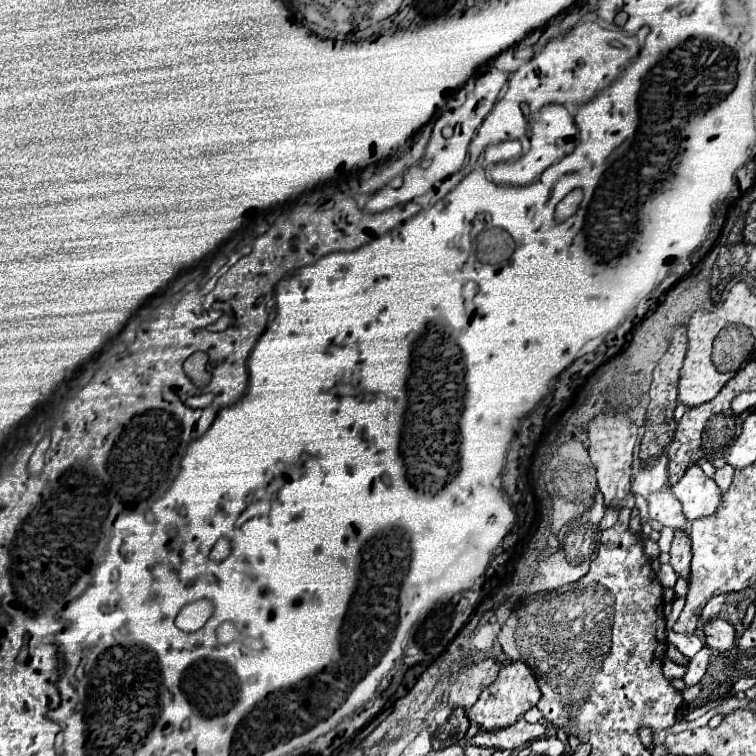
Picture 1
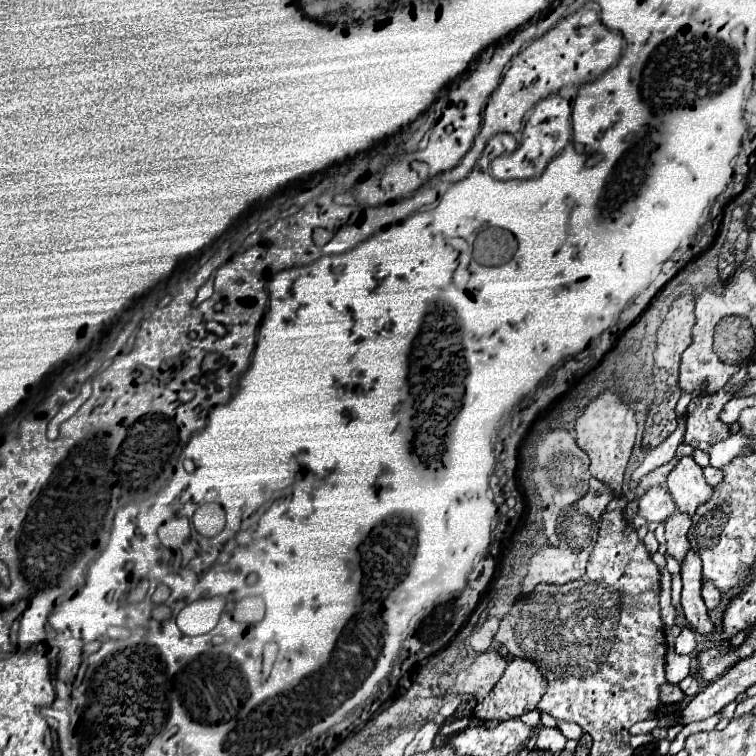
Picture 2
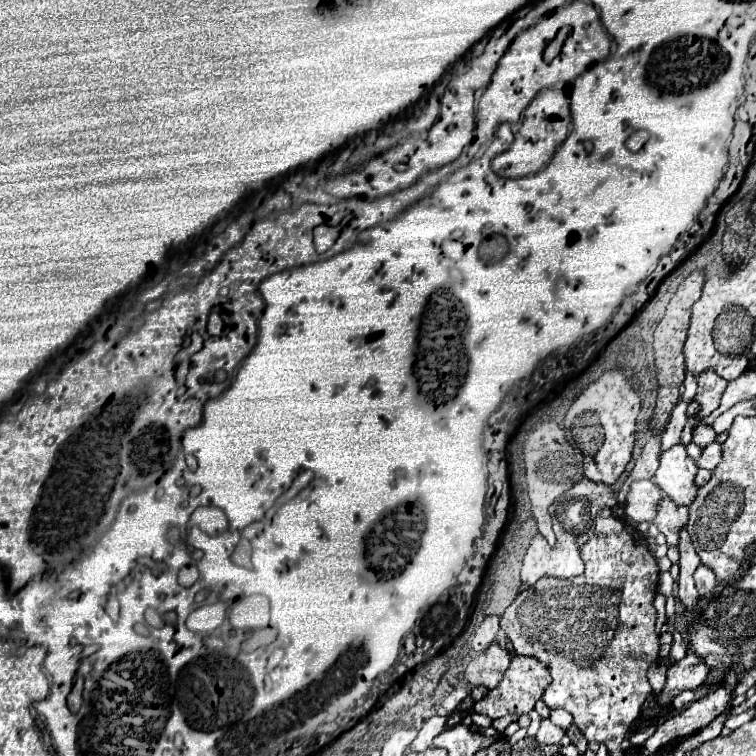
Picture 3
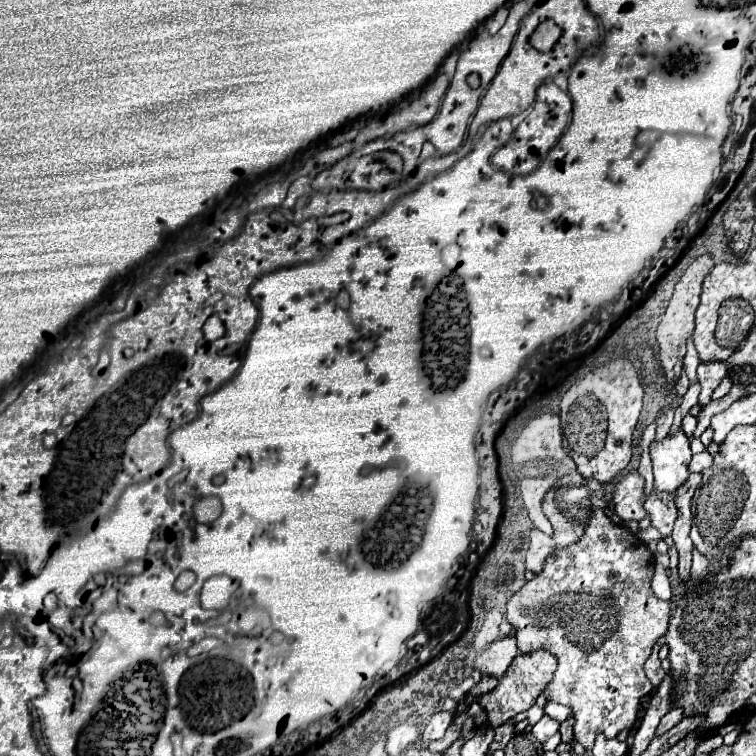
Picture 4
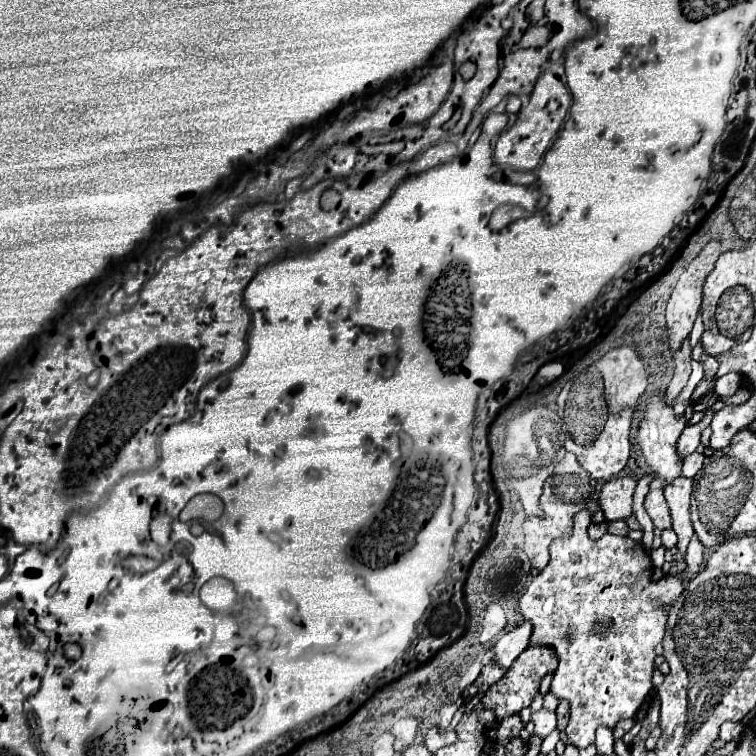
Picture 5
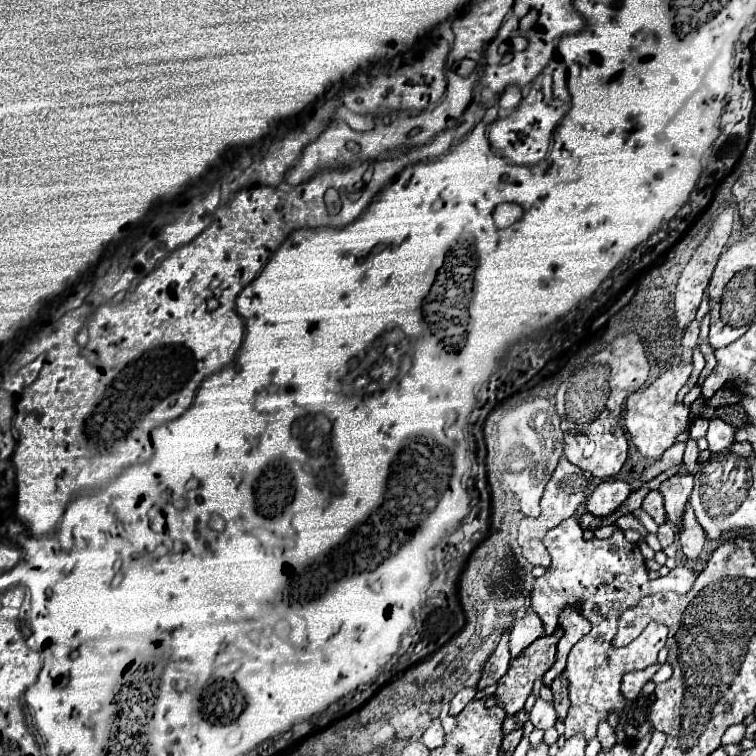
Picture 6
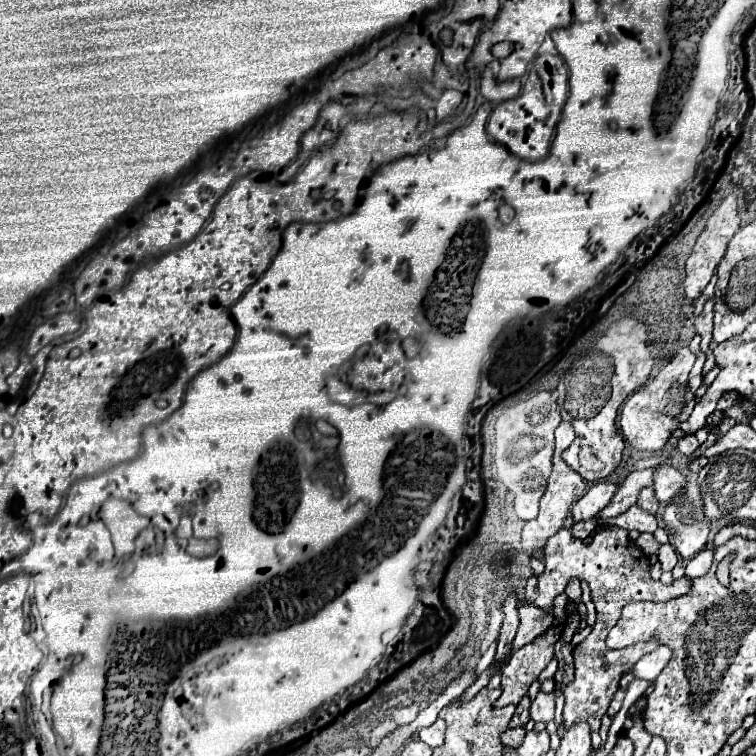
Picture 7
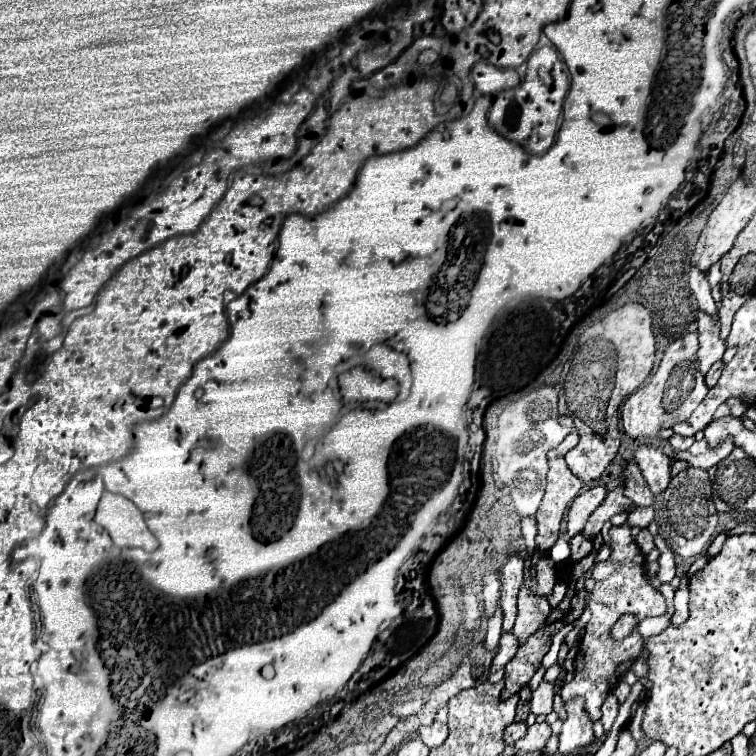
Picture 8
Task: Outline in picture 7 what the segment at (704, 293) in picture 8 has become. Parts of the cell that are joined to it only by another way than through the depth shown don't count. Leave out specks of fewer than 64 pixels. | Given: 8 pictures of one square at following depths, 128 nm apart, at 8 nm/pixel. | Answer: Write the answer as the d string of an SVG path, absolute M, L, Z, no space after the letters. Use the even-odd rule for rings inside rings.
M708 300L704 304L704 310L700 312L700 316L696 318L696 332L702 336L702 350L706 352L706 366L704 366L704 374L714 366L714 356L710 350L710 342L712 342L712 318L714 318L714 300Z

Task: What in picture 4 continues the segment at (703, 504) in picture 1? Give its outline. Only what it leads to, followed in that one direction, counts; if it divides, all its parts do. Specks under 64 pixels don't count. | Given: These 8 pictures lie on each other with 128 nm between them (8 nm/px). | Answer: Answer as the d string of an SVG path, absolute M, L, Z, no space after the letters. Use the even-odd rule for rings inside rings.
M682 428L668 434L660 442L650 444L650 458L654 466L654 488L660 492L674 492L688 478L688 464L692 458L690 444Z

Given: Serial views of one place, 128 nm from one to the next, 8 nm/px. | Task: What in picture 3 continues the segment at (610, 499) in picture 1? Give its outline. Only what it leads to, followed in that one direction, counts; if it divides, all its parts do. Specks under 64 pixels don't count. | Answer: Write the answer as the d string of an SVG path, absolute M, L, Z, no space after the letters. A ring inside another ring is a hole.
M620 370L604 372L596 382L582 388L582 392L574 398L564 418L564 430L570 432L570 442L578 450L582 450L584 476L588 480L614 484L618 476L624 472L632 456L634 426L638 412L640 412L640 396L636 394L636 390L626 380L624 372ZM580 416L596 416L596 424L600 424L600 428L584 430L582 434L572 434L572 430L576 428L576 420L580 420Z

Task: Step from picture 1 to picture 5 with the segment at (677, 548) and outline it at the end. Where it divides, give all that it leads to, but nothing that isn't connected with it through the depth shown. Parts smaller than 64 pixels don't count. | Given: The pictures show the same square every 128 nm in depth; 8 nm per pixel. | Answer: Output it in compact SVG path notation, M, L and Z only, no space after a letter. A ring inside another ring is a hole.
M650 488L648 496L646 496L646 512L650 514L652 522L656 528L660 530L666 530L666 528L672 528L672 520L670 520L670 510L668 510L668 504L666 504L666 498L664 498L664 492L662 488Z

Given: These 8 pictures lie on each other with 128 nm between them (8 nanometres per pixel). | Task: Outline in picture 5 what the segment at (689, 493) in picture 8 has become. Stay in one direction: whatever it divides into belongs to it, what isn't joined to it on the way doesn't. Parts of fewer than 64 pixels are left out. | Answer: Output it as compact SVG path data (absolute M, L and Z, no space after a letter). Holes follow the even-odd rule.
M692 536L688 550L686 550L686 562L688 562L688 570L692 574L700 572L702 564L704 564L704 546L700 544L700 540L696 540L696 536Z

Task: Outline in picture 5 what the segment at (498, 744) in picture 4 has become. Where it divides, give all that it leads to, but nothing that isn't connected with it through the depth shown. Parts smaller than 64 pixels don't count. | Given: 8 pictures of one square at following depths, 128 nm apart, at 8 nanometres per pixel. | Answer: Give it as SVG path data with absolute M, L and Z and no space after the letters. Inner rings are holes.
M520 714L502 718L502 722L498 724L498 736L504 736L504 742L510 742L514 736L520 734L520 730L524 728L524 722L520 720Z

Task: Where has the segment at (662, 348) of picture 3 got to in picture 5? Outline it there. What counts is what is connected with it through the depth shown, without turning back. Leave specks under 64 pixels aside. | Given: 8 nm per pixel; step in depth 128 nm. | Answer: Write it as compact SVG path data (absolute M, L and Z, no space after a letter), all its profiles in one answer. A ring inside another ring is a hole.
M714 238L690 262L690 266L682 272L676 288L672 290L672 296L670 296L668 306L666 306L666 322L668 322L668 334L670 334L670 346L672 346L672 350L678 350L682 346L682 342L688 338L690 330L692 330L692 324L696 320L696 314L698 314L700 302L702 302L702 286L704 286L704 280L712 272L718 256L720 256L720 240Z

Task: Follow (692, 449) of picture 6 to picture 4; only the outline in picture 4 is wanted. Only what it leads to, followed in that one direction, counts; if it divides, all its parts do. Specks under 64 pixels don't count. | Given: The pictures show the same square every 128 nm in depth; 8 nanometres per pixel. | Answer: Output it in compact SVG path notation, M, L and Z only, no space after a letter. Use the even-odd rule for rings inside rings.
M706 450L700 452L700 454L694 454L692 462L688 464L688 470L690 472L702 472L704 468L708 468L712 464L712 460L714 460L714 456L710 452L706 452Z

